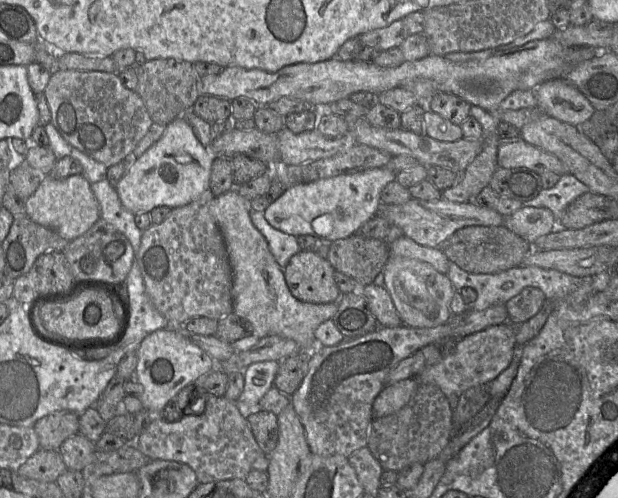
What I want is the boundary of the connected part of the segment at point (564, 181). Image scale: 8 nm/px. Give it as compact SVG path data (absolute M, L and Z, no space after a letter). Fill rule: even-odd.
M569 172L562 175L551 189L543 189L539 195L523 205L533 208L547 208L552 211L559 224L568 206L582 195L589 193L589 188Z

